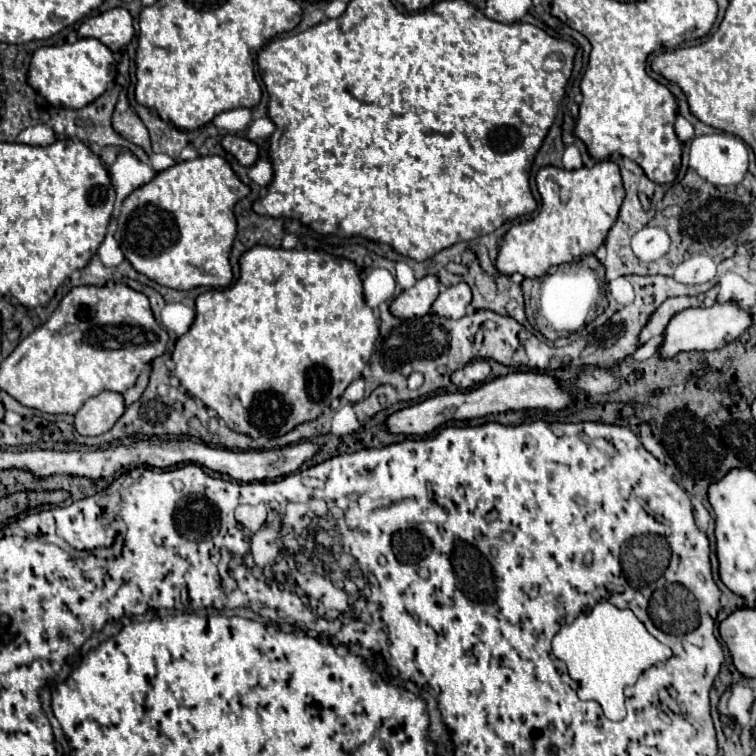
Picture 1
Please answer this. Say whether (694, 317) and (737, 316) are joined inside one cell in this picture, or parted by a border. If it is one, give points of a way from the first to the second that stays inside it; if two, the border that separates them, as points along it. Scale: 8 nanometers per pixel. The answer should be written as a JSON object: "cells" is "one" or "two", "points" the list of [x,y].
{"cells":"one","points":[[715,314]]}

